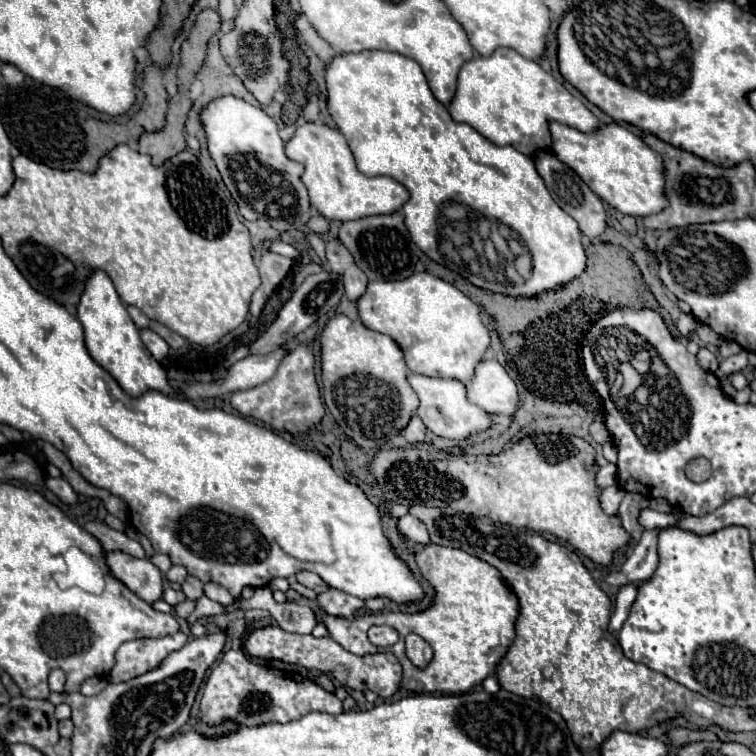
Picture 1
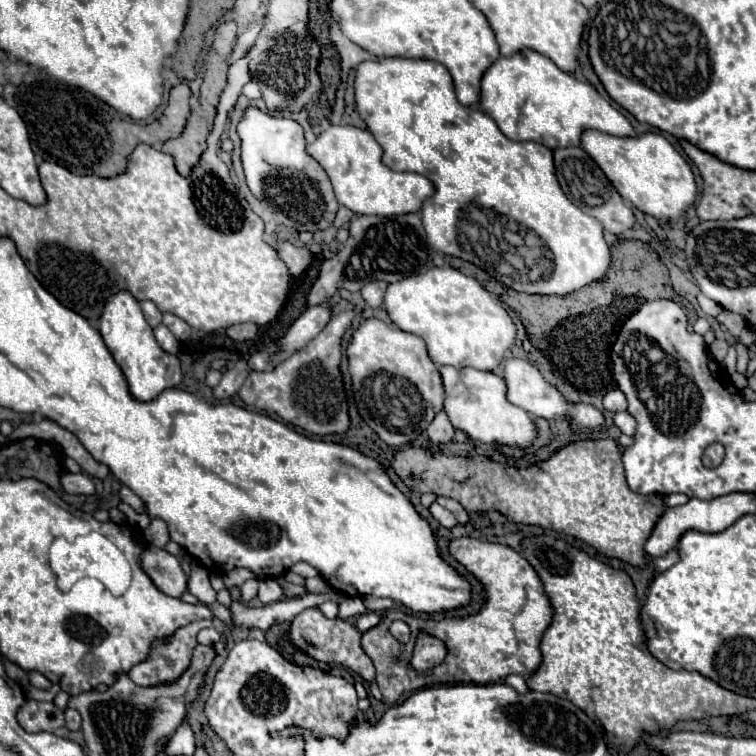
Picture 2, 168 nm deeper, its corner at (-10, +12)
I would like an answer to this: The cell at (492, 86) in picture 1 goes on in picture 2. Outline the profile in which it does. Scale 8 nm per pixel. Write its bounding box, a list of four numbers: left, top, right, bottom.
[479,50,637,150]

